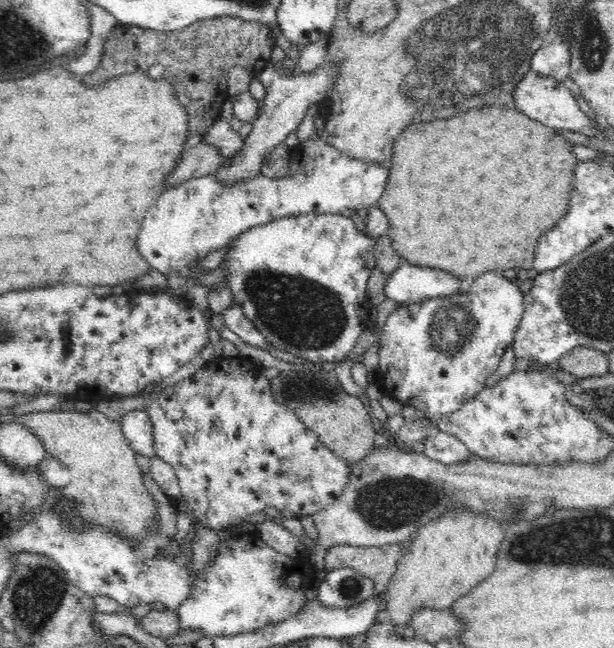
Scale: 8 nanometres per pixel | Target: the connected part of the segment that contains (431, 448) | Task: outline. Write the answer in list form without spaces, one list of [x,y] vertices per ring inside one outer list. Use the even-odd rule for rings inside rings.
[[[441,430],[426,438],[421,445],[421,450],[427,458],[442,464],[458,464],[475,456],[461,440]]]

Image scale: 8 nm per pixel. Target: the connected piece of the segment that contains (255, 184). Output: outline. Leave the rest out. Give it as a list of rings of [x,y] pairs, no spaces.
[[[312,137],[304,142],[300,141],[300,144],[295,146],[290,154],[288,172],[281,178],[269,178],[260,173],[253,176],[252,180],[226,185],[216,177],[217,171],[214,171],[212,174],[193,178],[178,186],[164,189],[160,198],[156,200],[156,204],[150,206],[150,212],[146,214],[142,228],[138,232],[136,246],[138,246],[140,256],[149,266],[162,274],[183,273],[190,262],[204,258],[210,252],[216,252],[253,226],[268,224],[280,218],[310,214],[310,212],[340,214],[346,208],[350,210],[368,208],[376,205],[385,191],[390,160],[366,162],[350,159],[341,155],[336,148],[318,137]]]

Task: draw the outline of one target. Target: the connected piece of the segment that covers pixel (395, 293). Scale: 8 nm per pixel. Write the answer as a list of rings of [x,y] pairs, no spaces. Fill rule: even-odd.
[[[407,262],[387,277],[384,293],[397,303],[421,303],[426,299],[466,292],[468,282],[434,268],[416,268]]]

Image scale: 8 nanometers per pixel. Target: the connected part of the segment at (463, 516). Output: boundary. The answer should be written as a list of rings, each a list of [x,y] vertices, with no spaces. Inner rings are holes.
[[[448,511],[446,520],[432,520],[424,524],[416,535],[404,546],[397,572],[391,576],[387,588],[386,609],[390,612],[391,623],[398,628],[410,624],[411,616],[424,609],[448,609],[453,602],[470,592],[481,580],[494,573],[496,552],[502,542],[502,526],[488,514],[474,514],[468,511]]]

